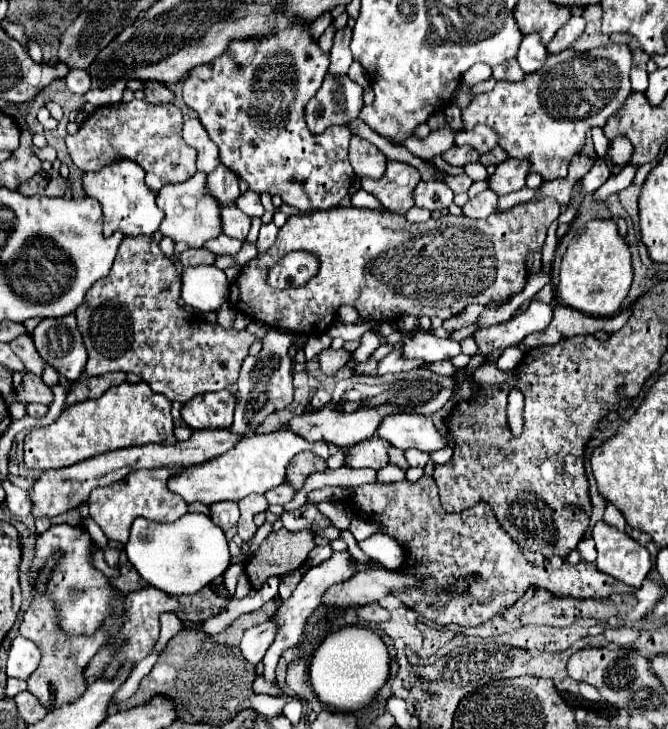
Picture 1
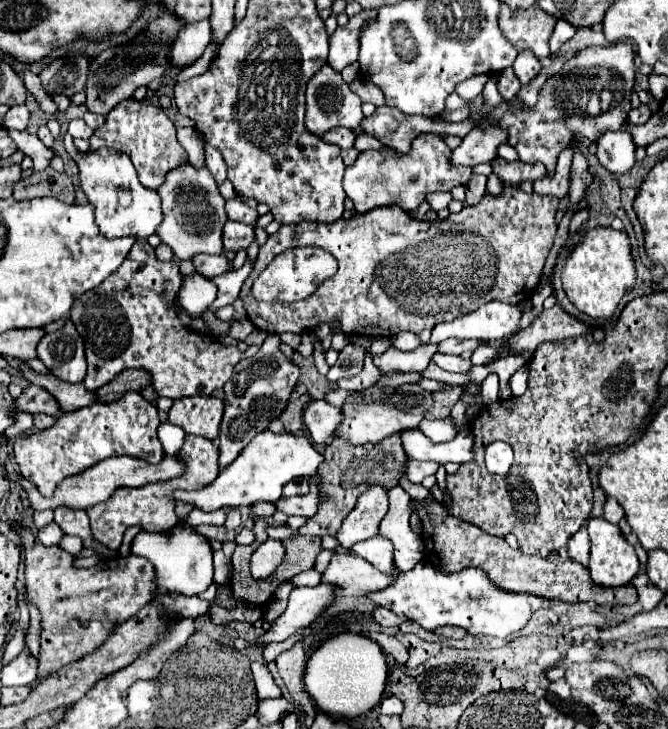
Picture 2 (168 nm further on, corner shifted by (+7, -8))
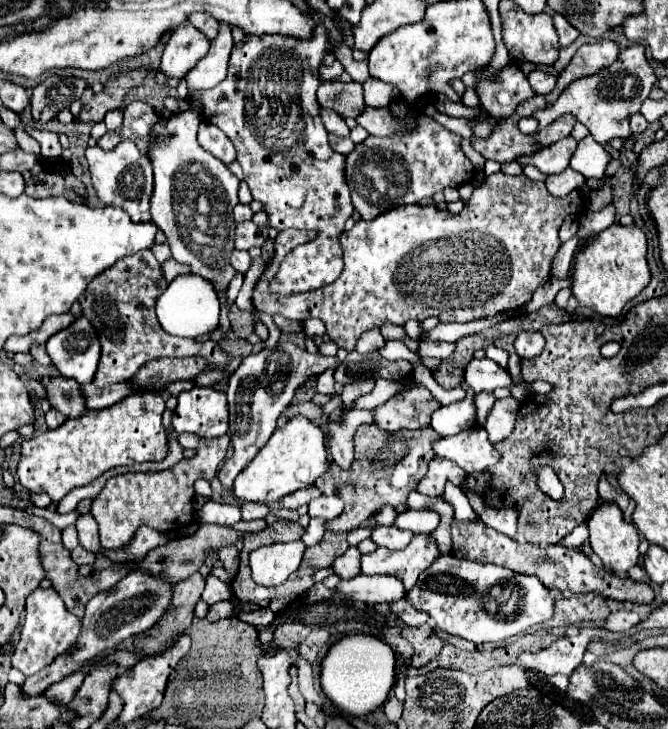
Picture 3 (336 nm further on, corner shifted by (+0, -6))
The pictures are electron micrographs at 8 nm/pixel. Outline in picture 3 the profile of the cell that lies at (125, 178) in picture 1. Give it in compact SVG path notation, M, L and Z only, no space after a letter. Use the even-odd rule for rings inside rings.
M120 142L114 150L104 152L100 146L86 148L86 160L92 174L92 184L98 194L98 198L108 204L122 208L130 214L132 222L150 222L150 198L154 190L154 178L152 178L152 164L150 160L140 154L134 142Z

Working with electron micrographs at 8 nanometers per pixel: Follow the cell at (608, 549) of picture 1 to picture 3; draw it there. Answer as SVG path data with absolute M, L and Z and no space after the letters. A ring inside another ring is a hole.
M604 504L604 506L598 506L592 516L588 518L588 530L590 530L590 546L594 550L594 554L602 560L602 566L618 576L626 576L628 570L632 566L638 564L638 542L640 542L640 536L638 536L638 530L624 522L622 518L622 512L616 504Z

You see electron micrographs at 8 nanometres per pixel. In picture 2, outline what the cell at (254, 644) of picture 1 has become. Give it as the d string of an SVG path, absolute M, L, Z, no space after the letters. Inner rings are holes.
M319 584L315 588L295 588L289 596L287 610L271 624L271 630L257 642L283 642L299 628L309 626L319 614L323 614L337 598L337 586Z

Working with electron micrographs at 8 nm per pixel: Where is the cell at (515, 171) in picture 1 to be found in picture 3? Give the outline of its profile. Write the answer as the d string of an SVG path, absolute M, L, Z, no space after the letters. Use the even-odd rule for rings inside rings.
M566 136L566 138L558 140L556 144L540 150L540 152L536 152L536 154L516 158L516 162L518 162L520 166L532 164L532 166L536 166L540 172L544 172L546 176L550 176L550 174L560 174L560 172L564 172L564 170L570 166L570 158L572 158L574 150L576 150L576 140L570 138L570 136Z

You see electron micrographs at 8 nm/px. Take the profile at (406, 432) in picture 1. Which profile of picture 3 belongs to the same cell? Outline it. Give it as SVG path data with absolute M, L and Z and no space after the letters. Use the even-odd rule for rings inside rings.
M472 426L456 436L440 438L432 444L432 450L436 456L458 462L468 474L482 472L500 460L500 454L490 444L488 432L482 426Z

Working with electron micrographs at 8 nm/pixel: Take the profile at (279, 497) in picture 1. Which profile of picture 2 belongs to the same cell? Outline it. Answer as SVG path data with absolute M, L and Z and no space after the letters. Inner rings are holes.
M311 484L311 492L305 496L293 496L293 498L281 498L275 502L277 510L285 512L287 516L303 516L303 518L311 518L317 514L317 506L319 506L319 498L317 498L317 488L315 484Z

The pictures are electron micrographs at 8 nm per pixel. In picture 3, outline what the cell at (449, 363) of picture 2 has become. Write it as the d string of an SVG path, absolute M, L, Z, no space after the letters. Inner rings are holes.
M472 358L464 368L464 380L472 388L474 394L492 392L498 386L502 386L502 388L512 386L512 378L506 372L506 368L498 366L496 362L488 360L488 358L480 358L480 360Z

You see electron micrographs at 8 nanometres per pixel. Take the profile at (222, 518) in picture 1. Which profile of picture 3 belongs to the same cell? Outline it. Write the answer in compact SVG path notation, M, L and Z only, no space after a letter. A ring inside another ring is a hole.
M246 502L240 506L240 512L242 512L242 520L254 520L254 518L264 518L266 514L270 514L270 508L268 506L256 506L254 502Z

